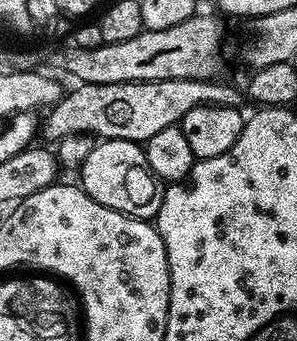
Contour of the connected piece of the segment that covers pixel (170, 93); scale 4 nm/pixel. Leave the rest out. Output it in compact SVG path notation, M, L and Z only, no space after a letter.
M154 79L148 83L113 85L79 83L46 112L47 120L44 123L42 120L41 135L52 141L70 135L94 135L99 141L124 139L142 145L149 137L153 137L153 133L161 133L161 129L182 124L189 109L197 109L206 103L242 108L243 99L245 103L244 92L219 82L210 79Z

